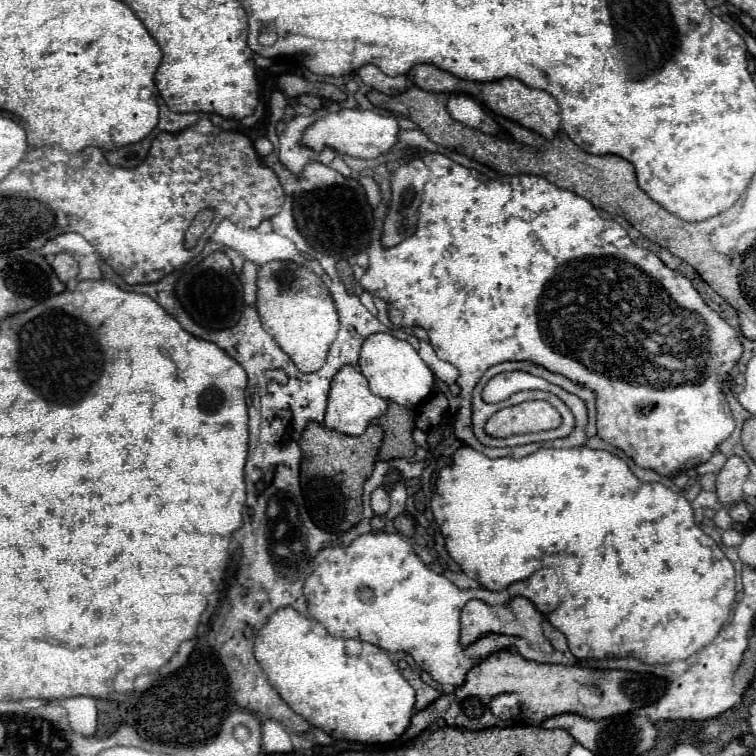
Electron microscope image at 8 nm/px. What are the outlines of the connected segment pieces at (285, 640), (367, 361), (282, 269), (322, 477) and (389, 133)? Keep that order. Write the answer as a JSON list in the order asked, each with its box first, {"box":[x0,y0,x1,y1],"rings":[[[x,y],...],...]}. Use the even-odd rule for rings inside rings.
[{"box":[254,606,416,744],"rings":[[[282,606],[268,616],[266,624],[256,634],[254,658],[268,676],[268,682],[290,704],[290,708],[334,738],[366,744],[389,744],[402,736],[410,726],[416,692],[398,672],[396,664],[386,656],[386,652],[358,638],[336,638],[328,634],[318,620],[302,616],[292,606]]]},{"box":[358,332,434,408],"rings":[[[374,332],[368,336],[360,348],[360,360],[358,366],[362,374],[366,376],[370,390],[382,398],[394,400],[400,406],[406,408],[416,408],[430,392],[432,392],[432,382],[434,374],[430,368],[420,360],[418,352],[404,340],[398,340],[390,336],[388,332]]]},{"box":[256,260,338,372],"rings":[[[272,260],[260,266],[256,282],[256,308],[264,330],[278,342],[300,372],[320,370],[338,332],[338,312],[320,276],[304,264],[296,264],[292,260]]]},{"box":[300,422,384,534],"rings":[[[308,422],[300,436],[302,464],[300,464],[300,486],[308,502],[312,522],[326,530],[342,534],[362,516],[362,486],[372,476],[372,468],[378,456],[384,430],[380,426],[368,426],[360,436],[348,436],[318,422]]]},{"box":[304,108,398,158],"rings":[[[344,108],[314,120],[308,126],[308,132],[304,132],[304,144],[308,144],[308,148],[312,148],[314,152],[332,148],[340,154],[356,158],[376,158],[386,153],[386,150],[390,150],[390,146],[396,142],[396,136],[398,136],[398,124],[392,116],[380,116],[372,110]]]}]

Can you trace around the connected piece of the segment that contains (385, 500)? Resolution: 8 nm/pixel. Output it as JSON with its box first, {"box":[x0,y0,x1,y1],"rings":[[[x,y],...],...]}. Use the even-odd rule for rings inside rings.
{"box":[372,486,390,514],"rings":[[[382,486],[372,492],[372,508],[376,514],[384,514],[390,508],[390,498]]]}

